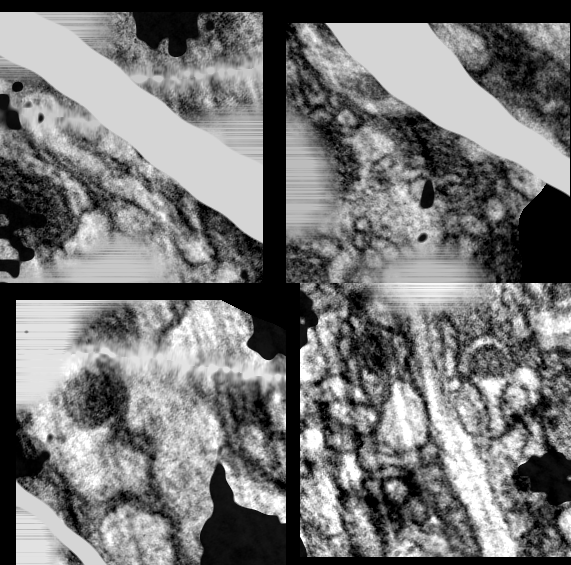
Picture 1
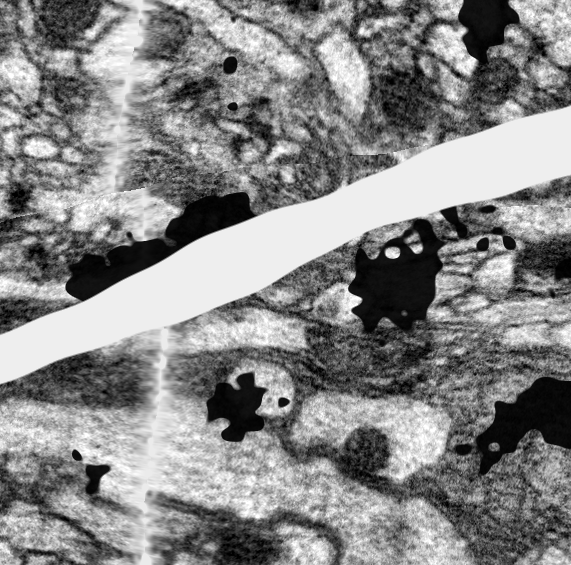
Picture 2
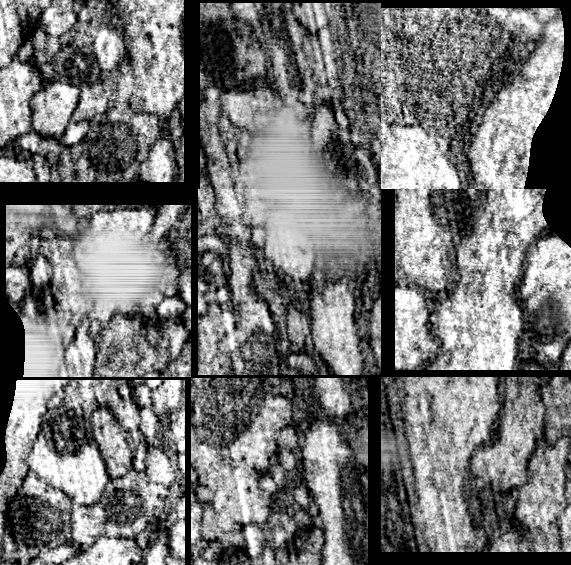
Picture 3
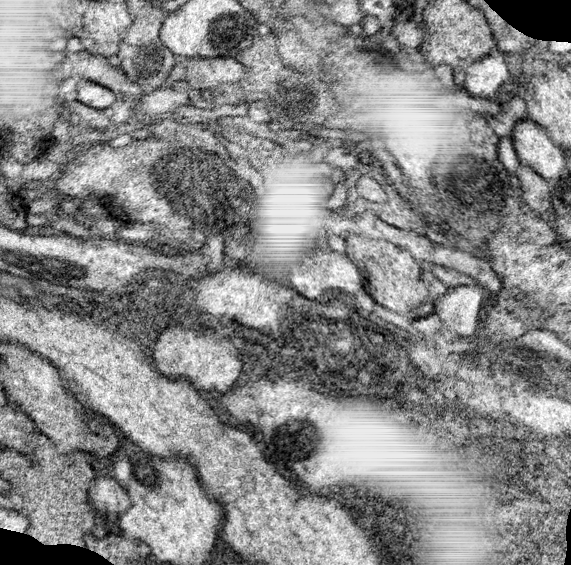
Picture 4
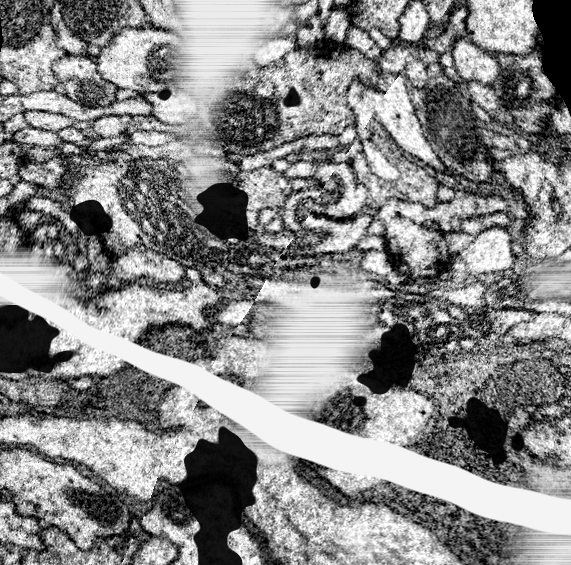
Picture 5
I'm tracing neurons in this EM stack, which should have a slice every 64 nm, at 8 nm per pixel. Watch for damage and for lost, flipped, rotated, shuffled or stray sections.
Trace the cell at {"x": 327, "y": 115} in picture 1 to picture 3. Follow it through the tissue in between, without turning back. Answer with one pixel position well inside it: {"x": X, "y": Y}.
{"x": 302, "y": 363}

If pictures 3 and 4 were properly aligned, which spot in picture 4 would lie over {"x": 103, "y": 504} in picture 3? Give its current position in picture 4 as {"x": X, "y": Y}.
{"x": 157, "y": 39}

